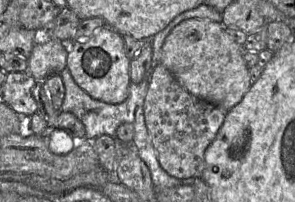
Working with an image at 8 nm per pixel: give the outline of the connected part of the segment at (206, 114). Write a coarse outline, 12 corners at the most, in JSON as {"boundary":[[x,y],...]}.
{"boundary":[[161,63],[145,123],[160,166],[201,178],[227,111],[193,96]]}

